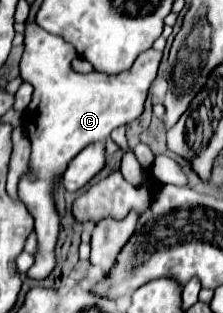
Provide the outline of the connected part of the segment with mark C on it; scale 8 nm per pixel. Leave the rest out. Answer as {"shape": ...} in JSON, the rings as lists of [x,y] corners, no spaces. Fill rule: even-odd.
{"shape":[[[25,24],[25,52],[23,58],[19,62],[21,68],[21,78],[33,84],[33,100],[27,108],[27,112],[23,114],[23,126],[27,128],[29,140],[31,140],[31,158],[29,158],[29,172],[21,176],[19,180],[19,198],[25,202],[25,206],[29,208],[29,212],[35,218],[35,232],[39,238],[39,252],[35,254],[35,266],[29,268],[27,276],[29,278],[47,278],[55,266],[55,256],[53,256],[53,248],[57,242],[57,232],[59,232],[59,212],[55,206],[55,186],[59,184],[59,180],[65,174],[67,164],[87,146],[93,142],[105,142],[105,138],[111,134],[111,130],[115,130],[117,126],[125,126],[129,122],[133,122],[137,116],[141,116],[145,100],[147,100],[147,92],[151,82],[157,76],[157,68],[161,62],[161,52],[157,50],[145,50],[143,54],[139,54],[139,58],[135,60],[135,64],[119,74],[101,74],[101,72],[89,72],[89,74],[81,74],[75,72],[71,68],[71,60],[73,60],[73,46],[67,44],[63,38],[47,34],[43,28],[39,28],[37,24]]]}

